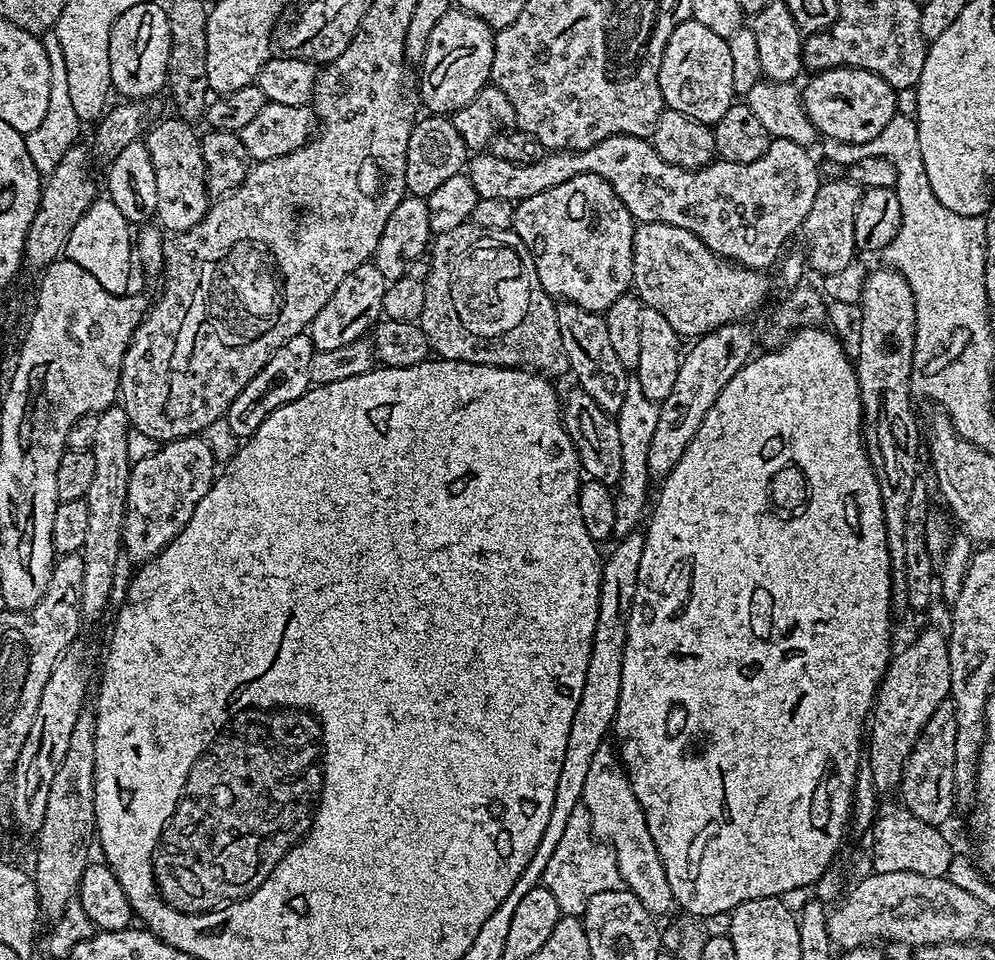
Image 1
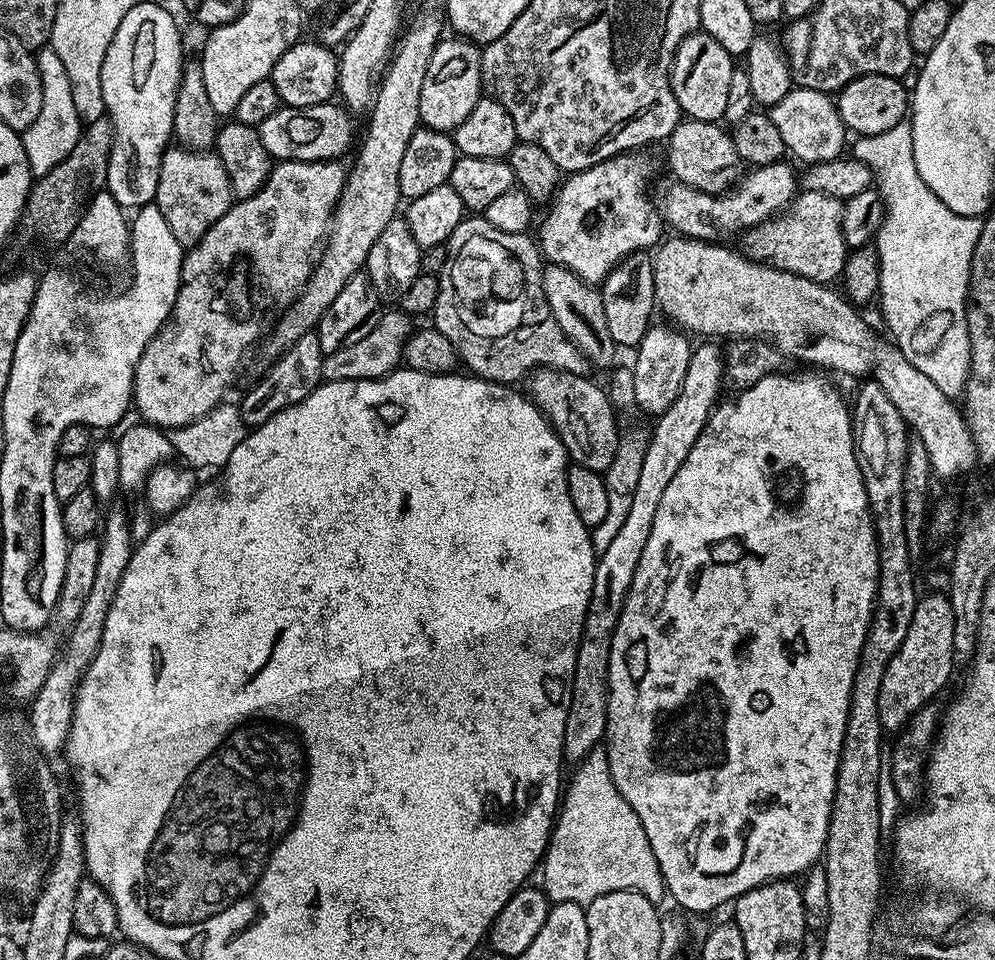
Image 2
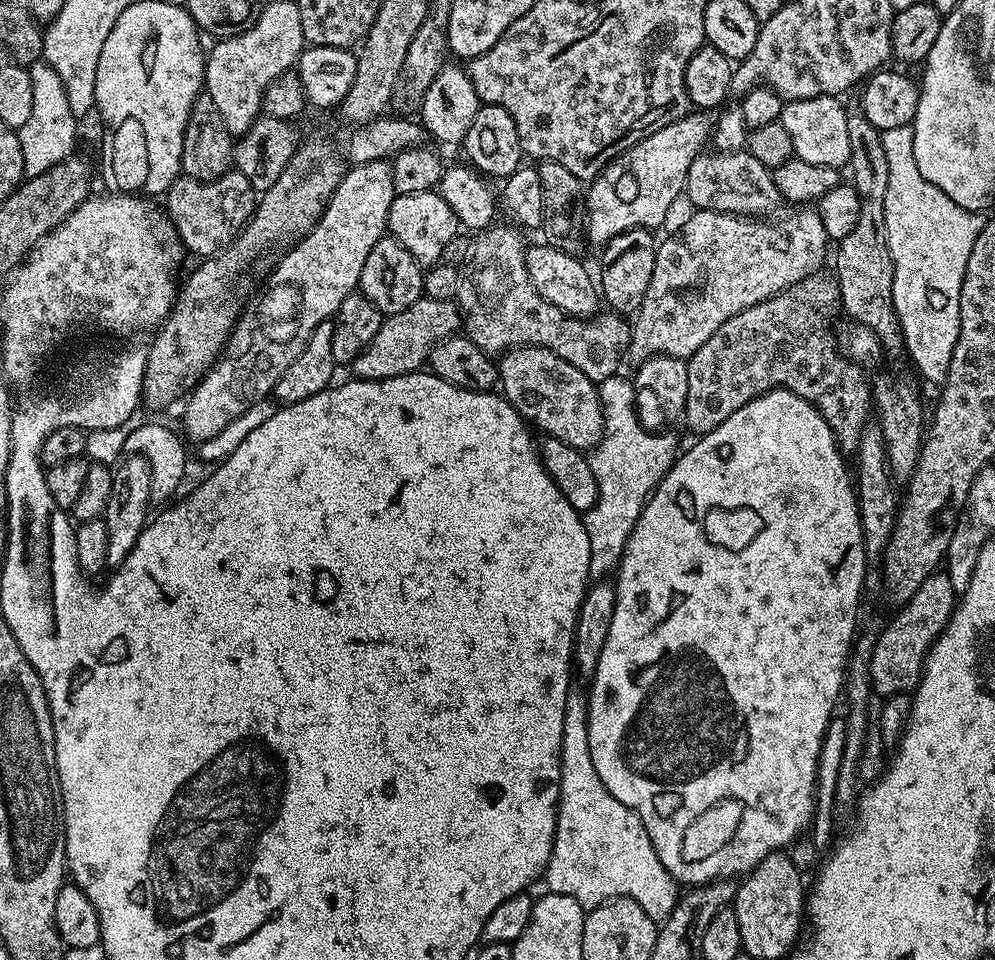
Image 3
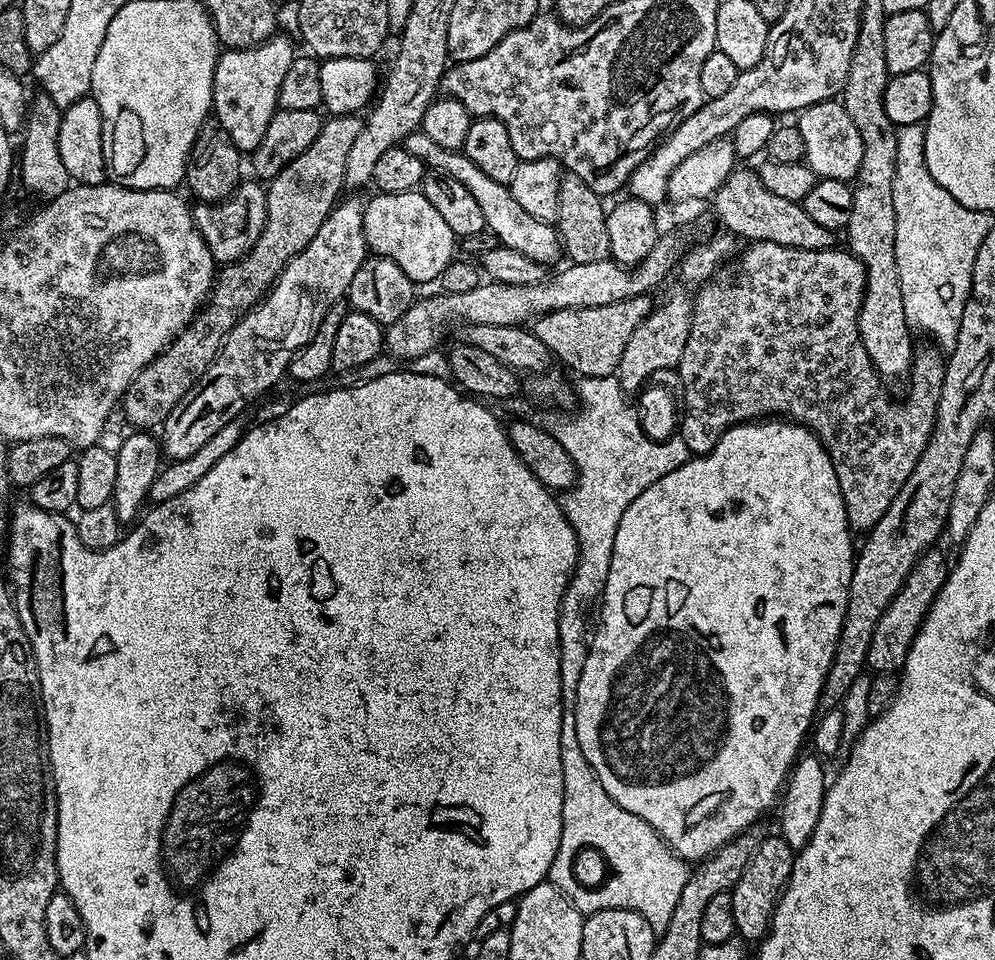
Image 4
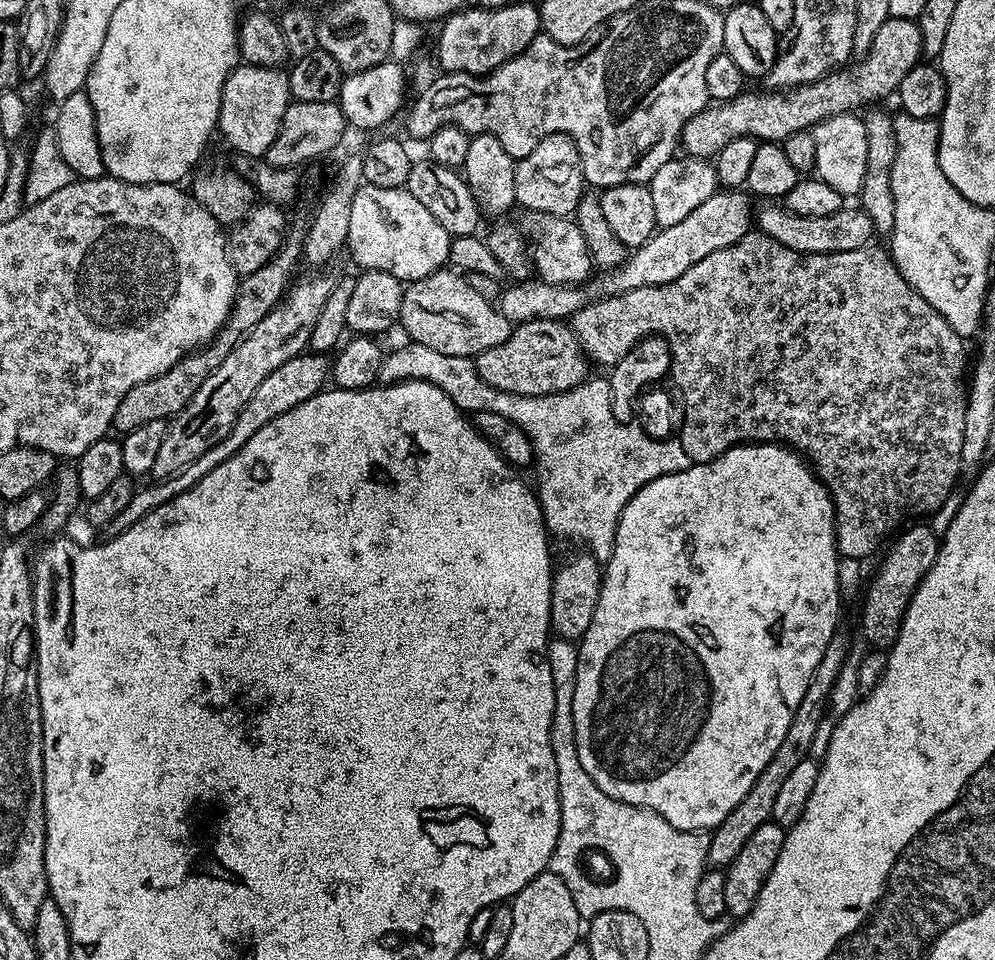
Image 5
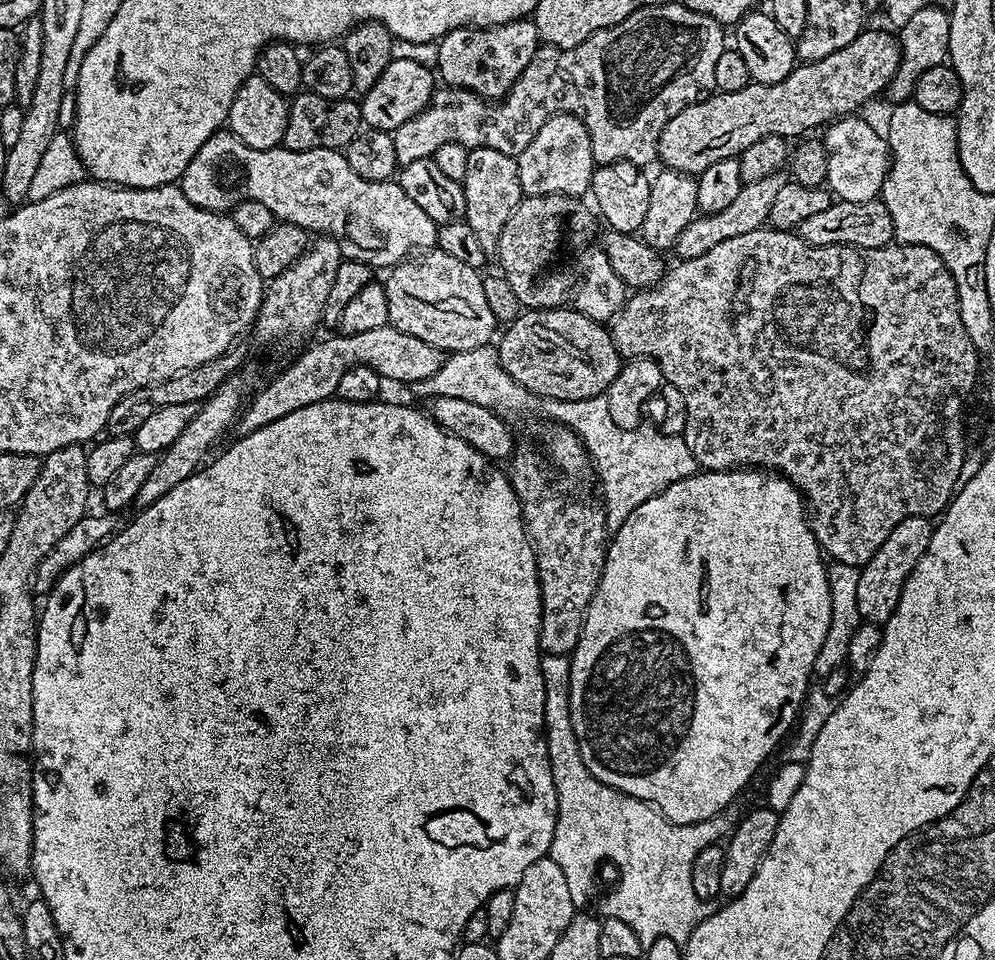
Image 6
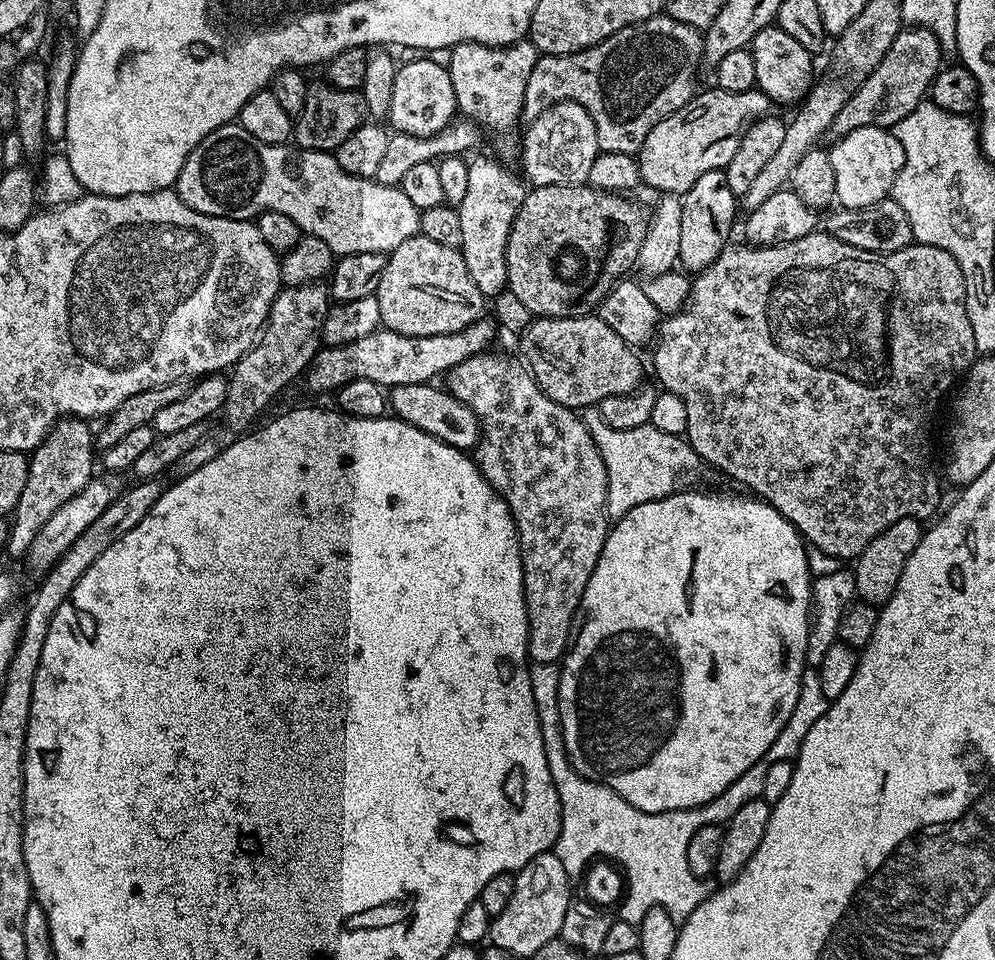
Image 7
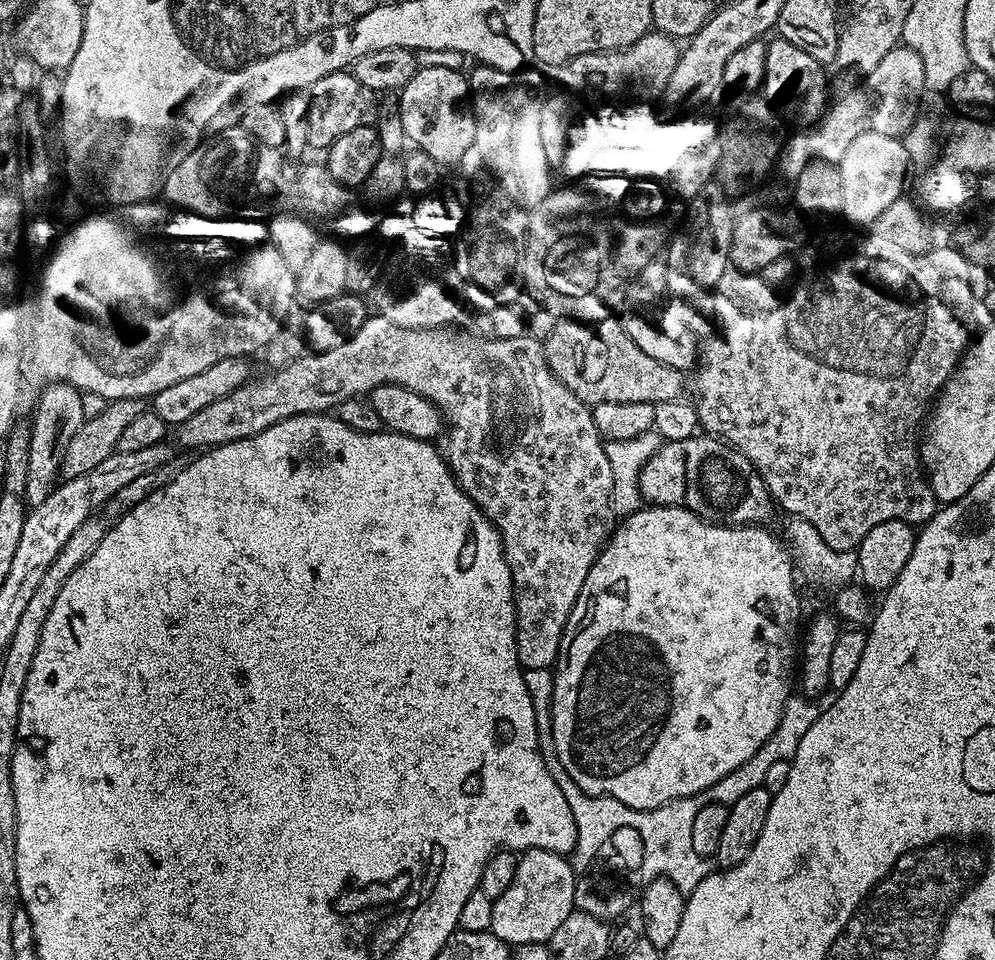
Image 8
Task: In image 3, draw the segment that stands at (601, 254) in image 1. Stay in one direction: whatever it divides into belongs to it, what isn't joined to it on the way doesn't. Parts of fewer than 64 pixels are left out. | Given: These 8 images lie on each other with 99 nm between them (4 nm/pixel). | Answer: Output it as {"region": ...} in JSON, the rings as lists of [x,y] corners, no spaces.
{"region":[[[708,110],[689,111],[680,120],[657,128],[616,156],[587,185],[582,208],[588,211],[588,240],[597,246],[631,228],[656,227],[668,216],[676,199],[685,195],[684,183],[694,158],[705,149],[714,132],[714,116]]]}

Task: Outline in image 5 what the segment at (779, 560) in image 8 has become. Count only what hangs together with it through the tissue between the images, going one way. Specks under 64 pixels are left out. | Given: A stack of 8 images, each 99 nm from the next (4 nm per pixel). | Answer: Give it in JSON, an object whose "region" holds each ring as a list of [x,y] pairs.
{"region":[[[738,444],[734,448],[726,449],[718,458],[710,462],[689,463],[686,470],[659,476],[654,478],[654,482],[642,486],[642,490],[638,490],[638,494],[634,494],[634,498],[630,498],[630,502],[626,502],[622,510],[614,538],[614,550],[602,568],[600,597],[598,606],[594,610],[594,618],[586,634],[578,641],[580,653],[578,654],[578,682],[574,682],[574,734],[578,742],[578,758],[582,762],[582,770],[586,770],[586,774],[590,774],[590,778],[594,778],[596,785],[606,794],[610,794],[610,798],[618,798],[622,802],[639,808],[654,810],[662,814],[662,818],[666,818],[666,822],[670,822],[670,826],[678,830],[708,832],[717,828],[726,818],[726,814],[730,814],[730,810],[734,810],[734,806],[738,806],[738,802],[742,802],[742,798],[750,794],[750,786],[754,786],[758,774],[766,770],[766,762],[770,762],[770,758],[774,758],[774,754],[777,753],[778,746],[782,746],[782,738],[786,738],[786,730],[790,730],[790,718],[794,718],[794,710],[798,710],[798,702],[802,702],[802,694],[806,694],[806,686],[810,686],[810,678],[814,678],[814,670],[818,670],[818,662],[822,662],[822,654],[826,654],[826,646],[830,646],[830,638],[838,631],[839,624],[836,623],[840,620],[840,606],[842,606],[838,566],[836,511],[832,505],[832,496],[828,493],[828,487],[817,478],[804,457],[785,445]]]}

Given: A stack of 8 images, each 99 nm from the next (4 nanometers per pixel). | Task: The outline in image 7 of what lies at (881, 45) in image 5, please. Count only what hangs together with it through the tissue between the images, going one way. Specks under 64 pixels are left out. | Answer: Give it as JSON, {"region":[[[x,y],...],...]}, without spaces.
{"region":[[[709,86],[705,92],[697,91],[686,106],[658,122],[646,134],[646,142],[638,153],[641,181],[657,188],[660,194],[688,192],[702,174],[727,168],[746,129],[755,120],[769,115],[768,107],[768,96],[759,90],[731,92]]]}

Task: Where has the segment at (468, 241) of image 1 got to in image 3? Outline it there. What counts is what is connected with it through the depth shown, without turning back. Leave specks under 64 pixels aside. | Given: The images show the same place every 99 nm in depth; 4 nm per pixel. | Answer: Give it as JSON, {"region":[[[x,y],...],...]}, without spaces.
{"region":[[[497,223],[491,228],[485,228],[475,233],[470,244],[470,259],[463,265],[460,274],[460,289],[456,291],[454,300],[462,313],[462,328],[469,340],[489,354],[503,354],[509,348],[518,348],[533,344],[539,348],[549,348],[558,358],[566,358],[570,366],[578,366],[586,378],[602,381],[621,371],[620,359],[625,359],[628,351],[630,324],[623,315],[611,310],[597,314],[591,318],[568,316],[558,306],[546,302],[538,290],[528,281],[526,264],[524,262],[525,241],[520,241],[521,233],[515,227]]]}

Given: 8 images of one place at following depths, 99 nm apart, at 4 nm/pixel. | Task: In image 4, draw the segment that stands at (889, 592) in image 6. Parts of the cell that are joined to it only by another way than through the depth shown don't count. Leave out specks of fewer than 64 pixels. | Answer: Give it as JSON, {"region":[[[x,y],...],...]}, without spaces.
{"region":[[[933,546],[921,554],[920,561],[914,566],[914,570],[910,570],[900,593],[890,602],[890,606],[886,606],[882,618],[878,618],[868,651],[867,667],[873,673],[896,674],[903,669],[910,646],[950,571],[950,560],[938,549],[939,547]]]}

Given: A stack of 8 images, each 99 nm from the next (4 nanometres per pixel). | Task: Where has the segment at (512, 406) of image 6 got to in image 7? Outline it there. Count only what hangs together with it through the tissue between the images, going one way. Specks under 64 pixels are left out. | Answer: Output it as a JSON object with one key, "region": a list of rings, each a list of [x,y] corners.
{"region":[[[596,406],[583,409],[582,419],[590,430],[606,466],[606,515],[609,521],[621,520],[630,510],[634,510],[634,506],[642,506],[642,502],[654,502],[671,496],[683,485],[680,483],[687,476],[694,475],[702,468],[700,456],[690,447],[684,436],[666,434],[649,423],[634,426],[634,430],[614,430],[614,426],[606,426],[600,416],[599,407]]]}

